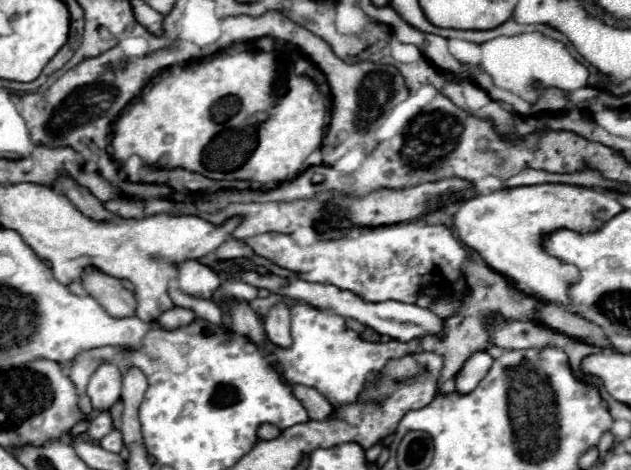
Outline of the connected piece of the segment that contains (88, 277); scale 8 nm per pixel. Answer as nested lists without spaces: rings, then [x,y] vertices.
[[[88,267],[80,277],[82,287],[92,295],[112,317],[130,317],[136,311],[134,293],[128,291],[120,279],[110,277],[94,267]]]

